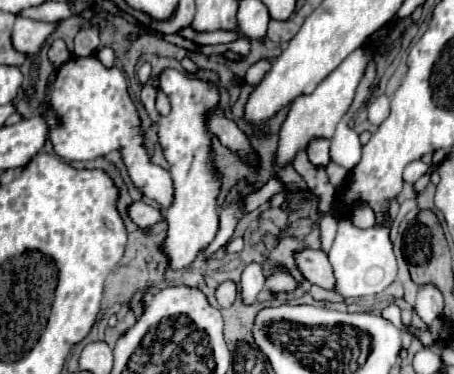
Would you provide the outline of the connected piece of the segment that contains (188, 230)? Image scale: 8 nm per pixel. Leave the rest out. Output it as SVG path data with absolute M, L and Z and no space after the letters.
M167 68L161 74L161 88L171 98L169 116L163 118L157 114L153 86L145 86L141 90L141 102L151 120L159 126L157 130L159 144L163 148L165 160L169 162L169 172L175 184L173 206L165 212L169 230L163 244L163 252L169 256L171 268L181 270L189 266L207 244L213 242L219 230L217 196L221 190L221 174L211 164L213 148L211 148L211 134L207 130L207 116L213 110L217 110L219 104L219 88L213 86L209 80L201 80L197 76L179 72L175 68Z

